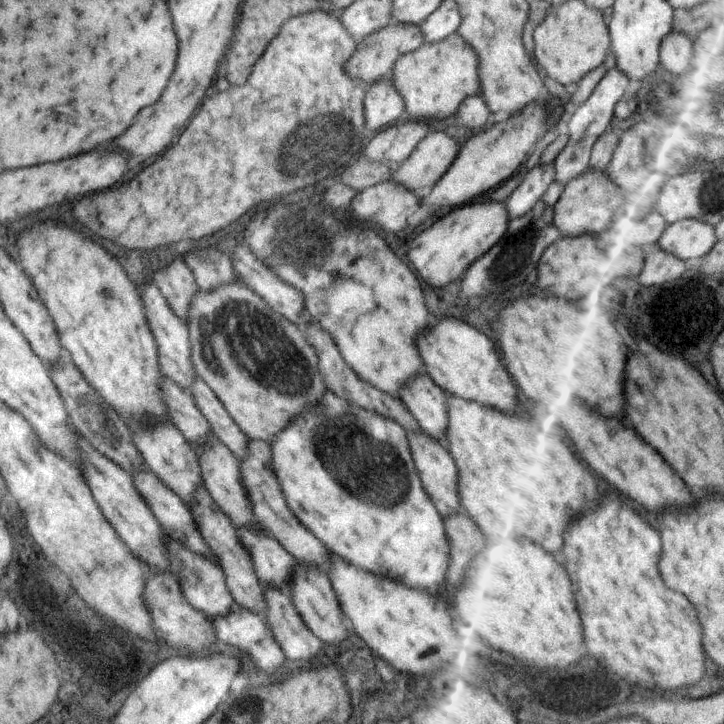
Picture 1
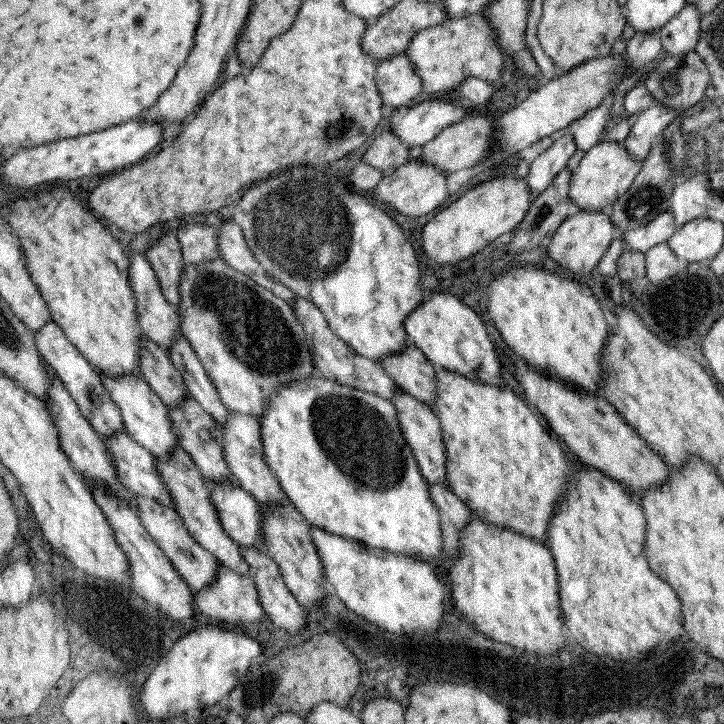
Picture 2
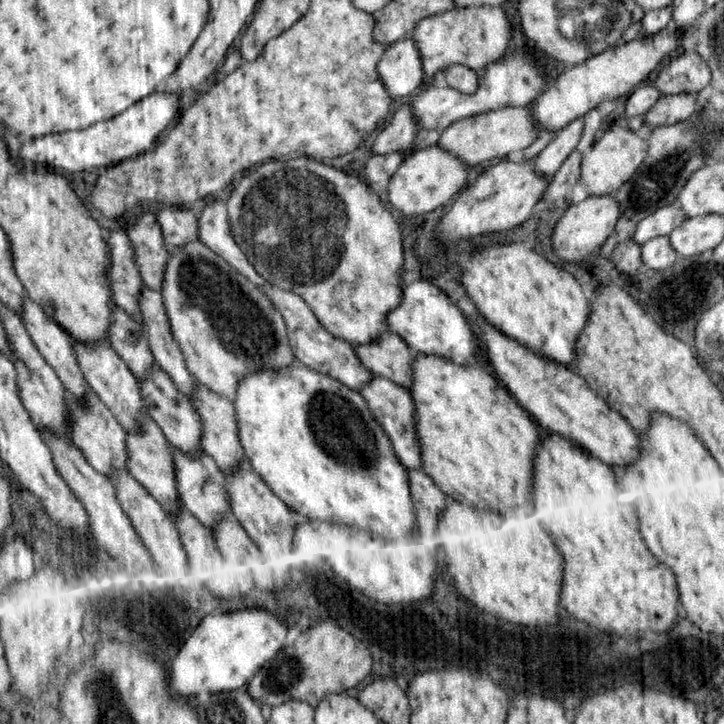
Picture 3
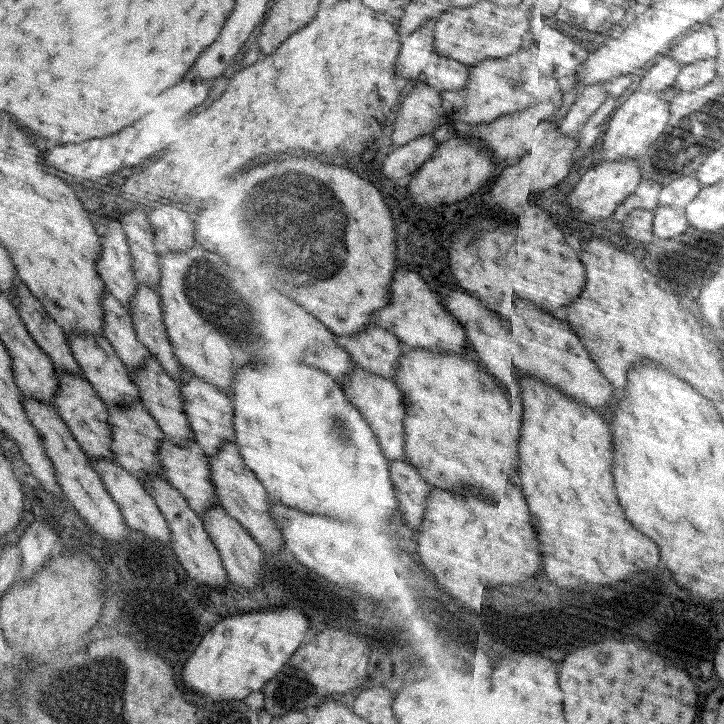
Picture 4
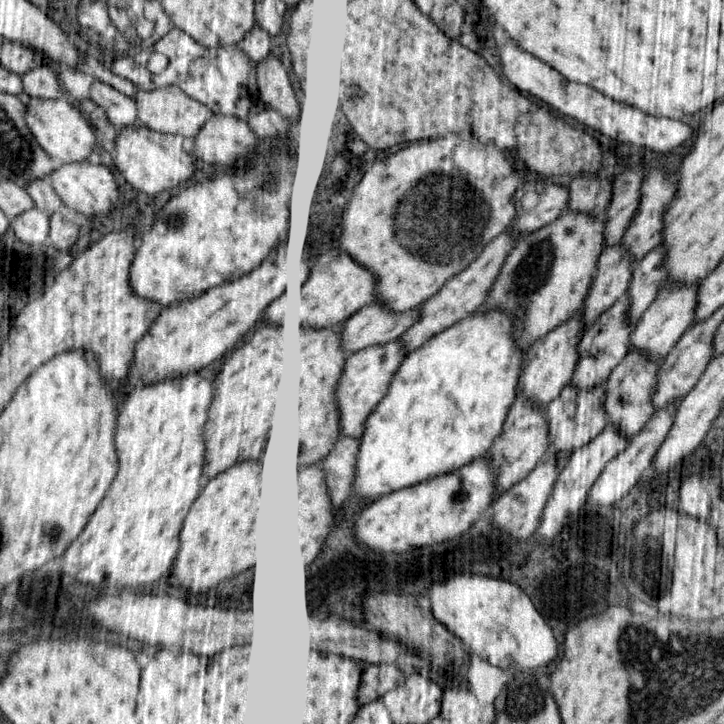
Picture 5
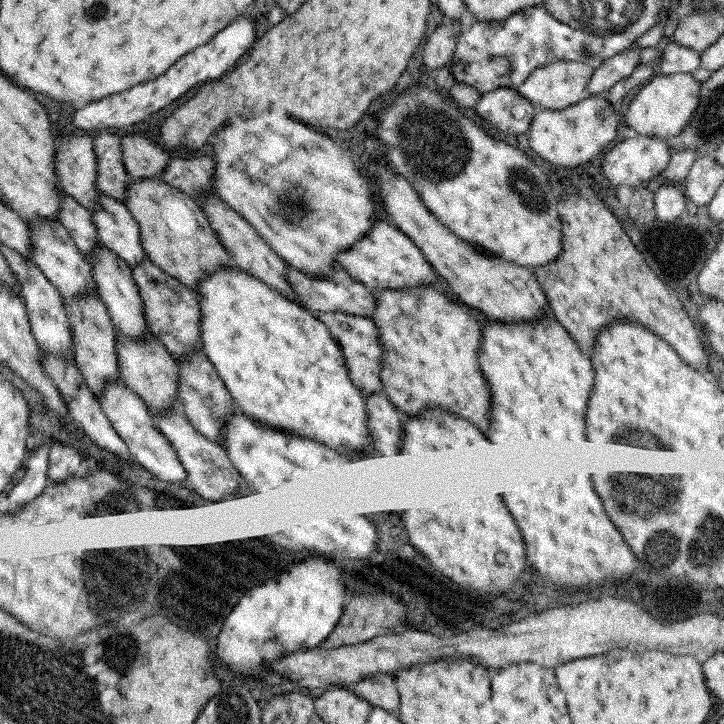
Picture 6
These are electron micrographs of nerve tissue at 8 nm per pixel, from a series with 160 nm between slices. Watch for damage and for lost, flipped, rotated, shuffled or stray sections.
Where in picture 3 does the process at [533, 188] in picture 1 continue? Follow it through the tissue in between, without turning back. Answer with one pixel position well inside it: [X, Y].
[566, 140]

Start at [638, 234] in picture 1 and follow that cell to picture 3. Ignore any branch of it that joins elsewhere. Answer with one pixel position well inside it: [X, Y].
[664, 221]

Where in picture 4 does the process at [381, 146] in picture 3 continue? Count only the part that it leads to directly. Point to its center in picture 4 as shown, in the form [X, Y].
[421, 114]

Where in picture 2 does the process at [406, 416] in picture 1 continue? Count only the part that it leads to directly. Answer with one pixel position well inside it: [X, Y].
[334, 359]

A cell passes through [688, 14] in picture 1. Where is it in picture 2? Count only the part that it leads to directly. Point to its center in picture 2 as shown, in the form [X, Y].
[706, 0]

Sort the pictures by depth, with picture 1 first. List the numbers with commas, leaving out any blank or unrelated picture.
1, 2, 3, 4, 5, 6

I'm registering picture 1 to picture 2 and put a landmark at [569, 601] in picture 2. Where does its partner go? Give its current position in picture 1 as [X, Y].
[572, 593]

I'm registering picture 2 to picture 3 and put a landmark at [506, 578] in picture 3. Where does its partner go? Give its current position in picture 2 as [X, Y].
[499, 579]

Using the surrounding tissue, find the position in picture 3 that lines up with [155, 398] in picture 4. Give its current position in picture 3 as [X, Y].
[147, 380]

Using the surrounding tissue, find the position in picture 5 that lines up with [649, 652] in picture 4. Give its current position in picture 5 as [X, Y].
[48, 669]

